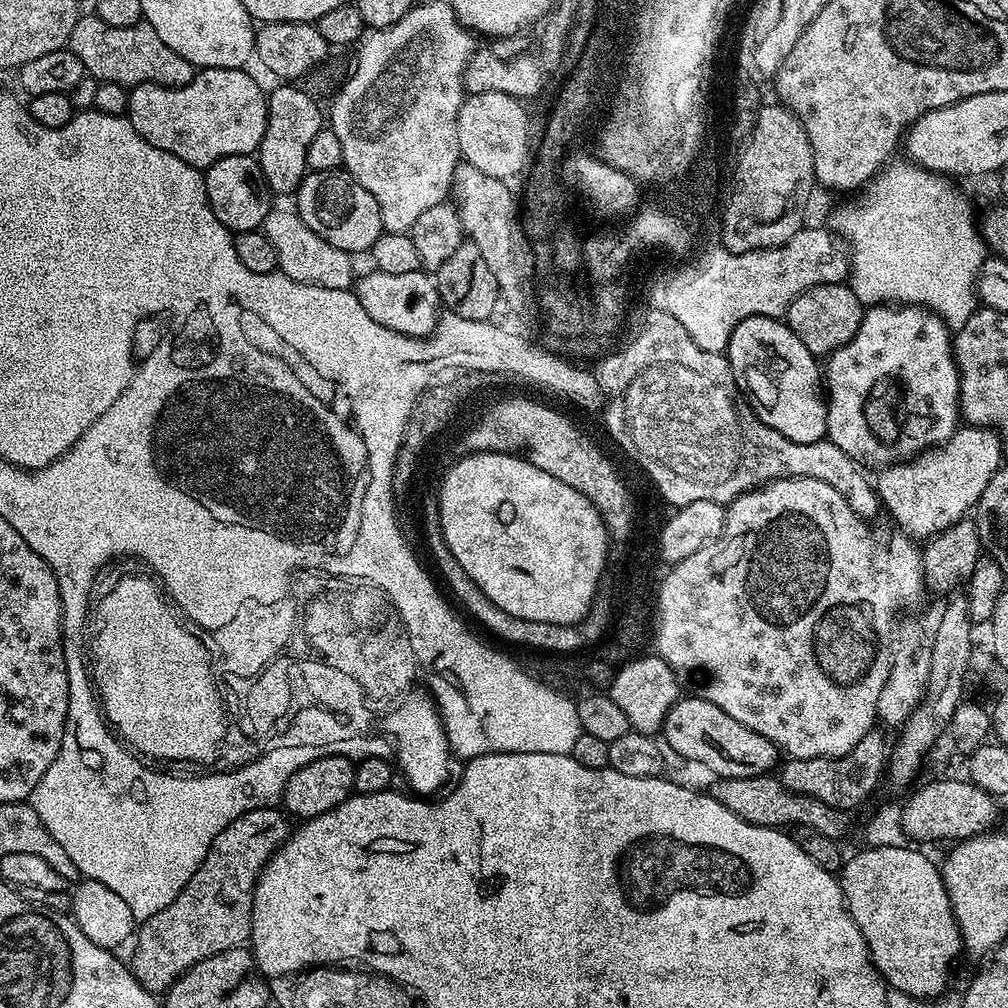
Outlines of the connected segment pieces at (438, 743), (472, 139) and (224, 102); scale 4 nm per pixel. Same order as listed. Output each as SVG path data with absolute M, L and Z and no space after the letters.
M430 696L424 700L412 700L408 708L400 710L400 716L392 716L388 719L386 734L392 738L398 738L396 764L407 787L415 795L424 798L435 795L432 793L438 791L448 778L450 758L452 759L448 736L445 734L444 724L441 722L435 701Z
M491 92L468 96L456 115L461 157L470 166L478 166L482 174L490 174L490 178L508 182L520 171L521 175L530 160L528 116L524 108L525 105L510 94Z
M201 68L197 71L193 80L181 88L164 88L160 84L139 84L137 88L131 89L128 94L128 111L126 115L128 121L134 126L134 130L138 130L138 134L142 134L142 138L146 138L146 142L158 146L158 150L169 152L178 158L182 158L182 162L186 162L198 170L207 170L210 165L222 158L226 158L227 156L246 156L255 153L259 149L262 138L266 134L268 97L265 89L260 89L259 82L244 68Z

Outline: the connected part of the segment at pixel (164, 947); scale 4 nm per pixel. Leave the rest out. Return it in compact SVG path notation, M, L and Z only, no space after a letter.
M276 806L250 810L246 814L234 818L234 822L230 822L230 826L226 826L222 830L222 834L218 834L218 838L214 838L202 866L198 866L194 878L190 878L190 882L186 882L186 886L180 891L178 898L174 898L174 902L170 902L170 906L166 906L166 910L158 910L158 914L154 914L139 925L134 936L136 949L132 952L130 967L137 982L147 992L167 993L168 987L183 972L190 971L198 962L202 962L214 954L222 954L226 950L249 943L252 934L252 899L256 889L256 880L260 877L260 872L268 863L269 858L276 853L276 849L288 840L290 827L288 828L287 819L289 820L289 817Z

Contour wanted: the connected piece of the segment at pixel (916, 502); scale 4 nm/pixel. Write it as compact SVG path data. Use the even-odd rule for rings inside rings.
M960 426L940 447L921 452L907 462L887 465L881 471L884 473L875 477L874 487L880 495L881 505L896 519L895 527L913 540L924 542L965 519L975 509L976 503L982 498L982 490L986 490L986 482L990 482L990 478L1002 467L1000 455L1002 449L999 432L991 428Z

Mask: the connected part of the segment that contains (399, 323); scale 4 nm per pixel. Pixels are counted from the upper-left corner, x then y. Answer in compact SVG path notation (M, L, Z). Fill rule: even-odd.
M368 270L361 280L359 277L355 281L354 291L362 302L362 310L366 310L366 314L370 314L374 322L403 336L430 336L436 329L436 321L442 312L435 279L424 270L410 274L382 274Z

